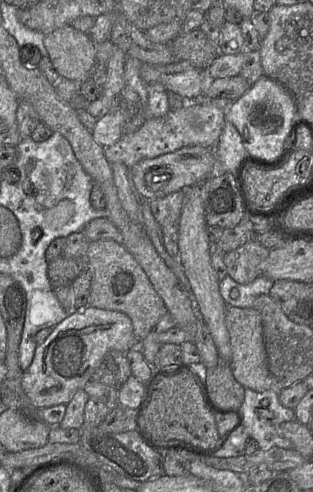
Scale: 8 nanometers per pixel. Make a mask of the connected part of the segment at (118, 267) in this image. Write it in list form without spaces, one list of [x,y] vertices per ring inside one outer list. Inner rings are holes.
[[[113,240],[90,242],[84,265],[91,274],[88,305],[126,314],[132,321],[133,333],[139,342],[148,335],[159,319],[168,313],[144,270],[122,244]]]

